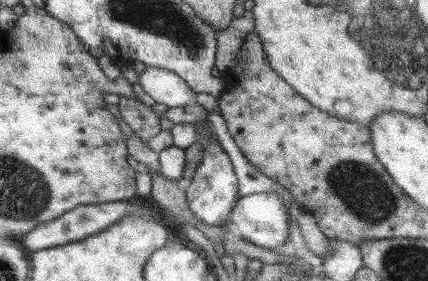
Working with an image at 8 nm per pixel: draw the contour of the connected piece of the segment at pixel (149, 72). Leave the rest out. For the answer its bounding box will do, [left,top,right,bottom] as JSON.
[138,66,197,108]

